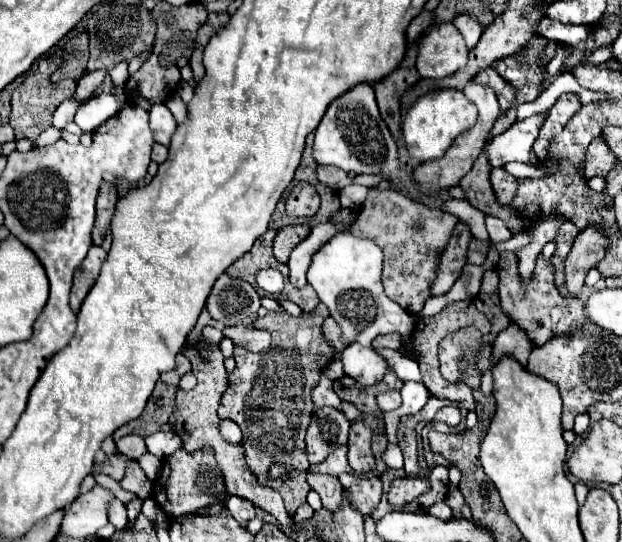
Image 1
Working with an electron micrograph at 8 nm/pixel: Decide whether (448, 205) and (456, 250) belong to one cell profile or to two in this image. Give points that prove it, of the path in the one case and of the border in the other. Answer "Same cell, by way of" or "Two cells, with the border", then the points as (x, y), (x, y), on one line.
Two cells, with the border (459, 221), (462, 221), (464, 222), (464, 224), (467, 224), (469, 226), (469, 231), (472, 233), (472, 237)

